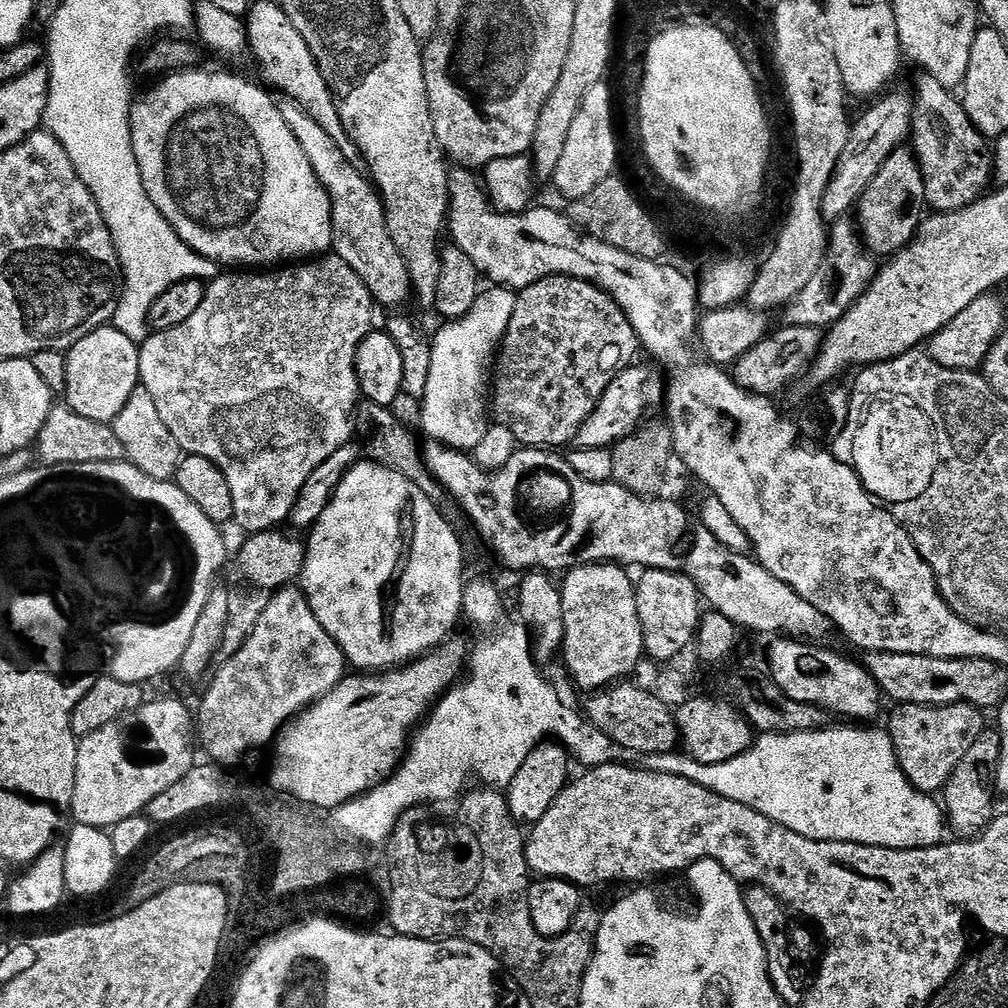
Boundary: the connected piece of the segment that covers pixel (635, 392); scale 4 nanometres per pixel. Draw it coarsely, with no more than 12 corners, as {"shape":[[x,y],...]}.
{"shape":[[636,362],[610,382],[576,431],[611,448],[666,396],[659,367]]}

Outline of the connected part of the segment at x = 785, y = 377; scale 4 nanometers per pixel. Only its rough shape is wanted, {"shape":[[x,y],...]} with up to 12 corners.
{"shape":[[780,326],[734,365],[738,386],[769,398],[805,375],[815,328]]}

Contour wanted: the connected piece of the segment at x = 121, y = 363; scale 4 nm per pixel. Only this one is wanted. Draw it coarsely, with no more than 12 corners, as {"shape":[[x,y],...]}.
{"shape":[[96,328],[66,353],[63,395],[112,424],[141,387],[138,344]]}

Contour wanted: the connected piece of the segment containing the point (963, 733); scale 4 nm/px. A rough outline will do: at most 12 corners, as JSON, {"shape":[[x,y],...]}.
{"shape":[[896,704],[886,731],[919,792],[939,793],[985,731],[972,704]]}

